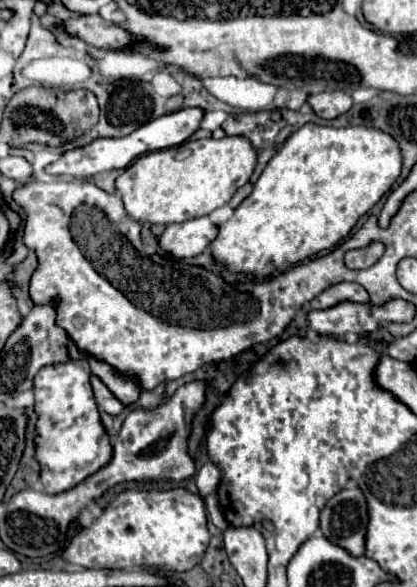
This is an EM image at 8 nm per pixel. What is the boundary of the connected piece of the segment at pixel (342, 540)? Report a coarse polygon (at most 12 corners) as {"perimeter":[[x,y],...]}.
{"perimeter":[[342,489],[320,513],[328,539],[364,555],[368,507],[362,489]]}

